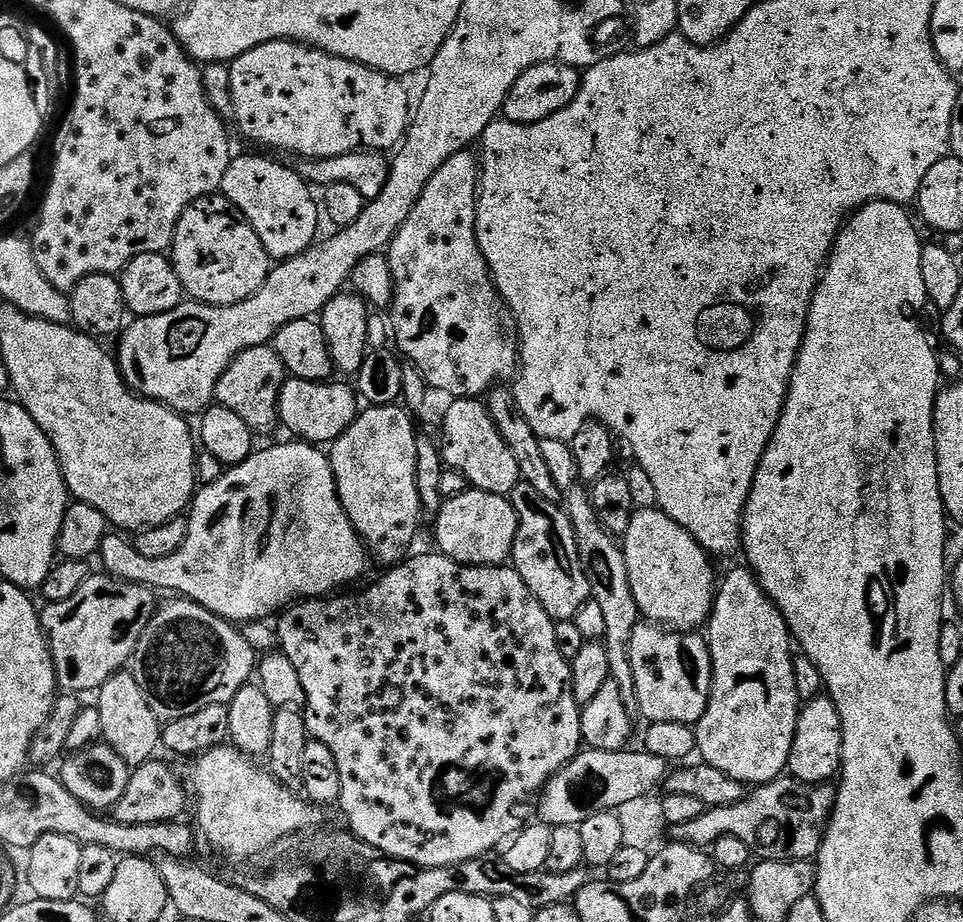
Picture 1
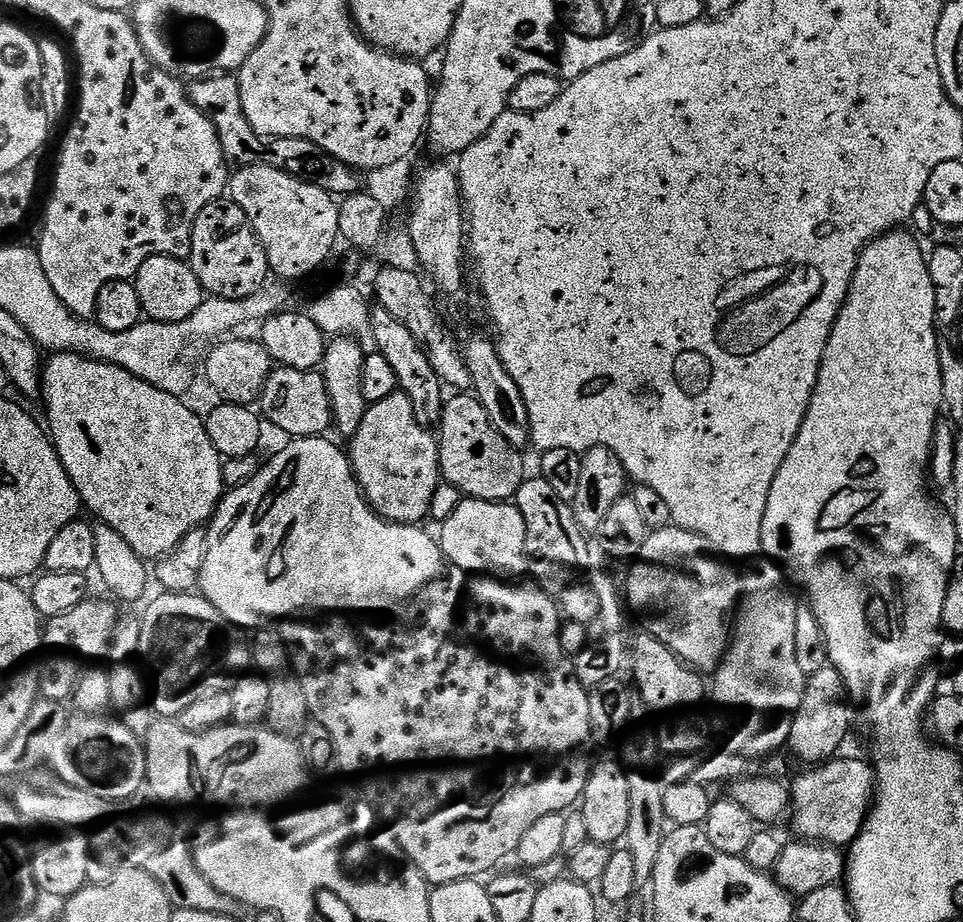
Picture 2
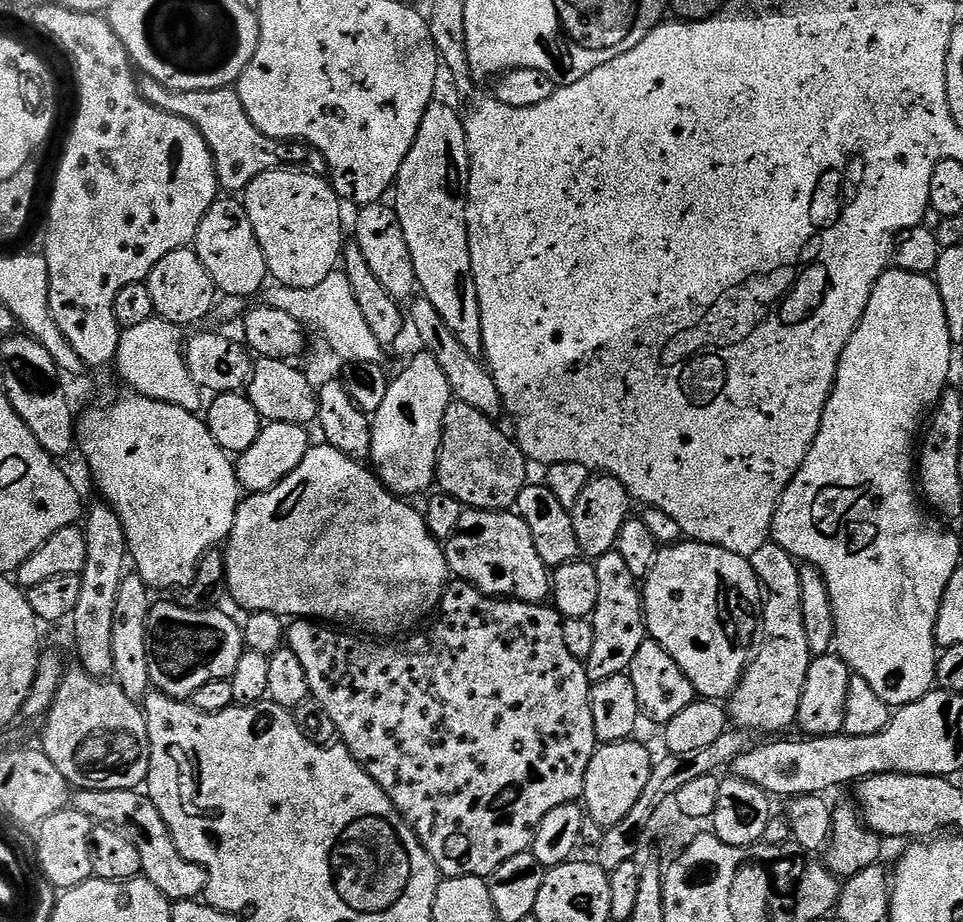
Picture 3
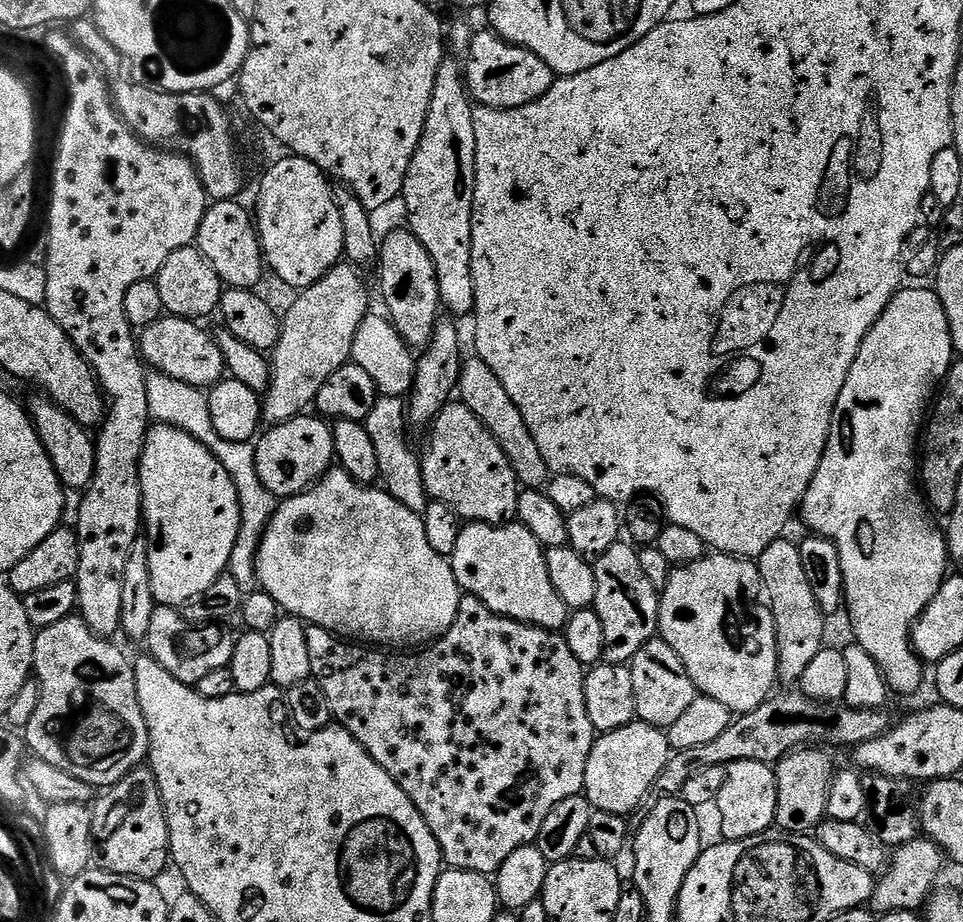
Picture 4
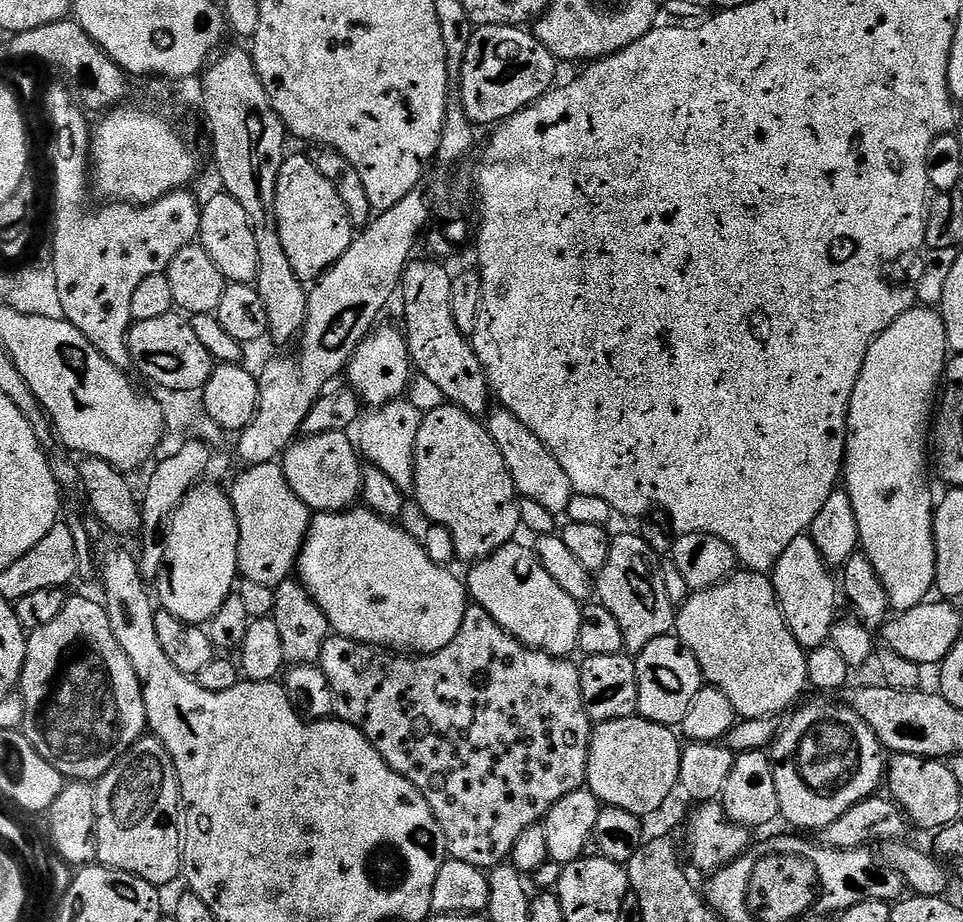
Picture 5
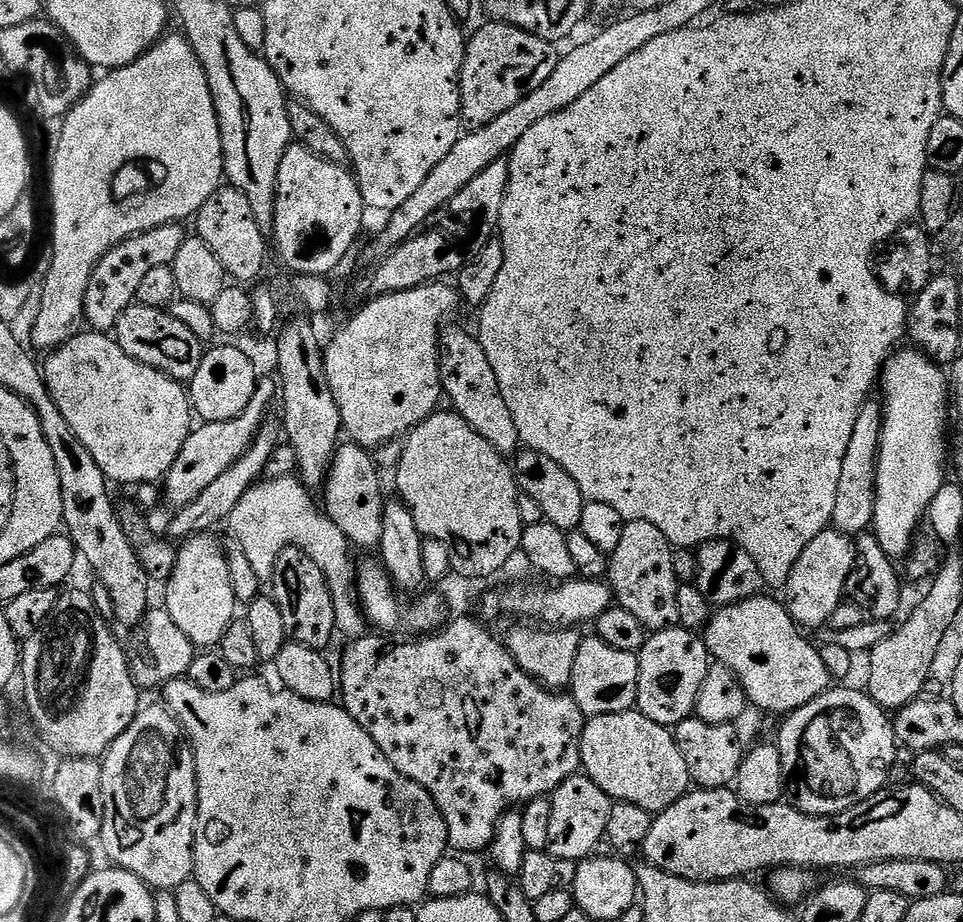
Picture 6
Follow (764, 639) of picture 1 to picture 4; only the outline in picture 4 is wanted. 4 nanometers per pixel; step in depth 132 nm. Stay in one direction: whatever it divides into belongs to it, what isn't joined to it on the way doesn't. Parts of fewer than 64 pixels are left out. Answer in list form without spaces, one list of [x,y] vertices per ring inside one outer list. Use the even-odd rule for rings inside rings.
[[[788,538],[770,542],[770,546],[766,546],[764,553],[758,557],[758,567],[762,588],[776,627],[779,679],[799,682],[806,666],[810,666],[810,658],[814,658],[814,654],[818,654],[821,648],[825,647],[824,611],[814,598],[814,590],[810,590],[799,547],[795,543],[791,544]]]

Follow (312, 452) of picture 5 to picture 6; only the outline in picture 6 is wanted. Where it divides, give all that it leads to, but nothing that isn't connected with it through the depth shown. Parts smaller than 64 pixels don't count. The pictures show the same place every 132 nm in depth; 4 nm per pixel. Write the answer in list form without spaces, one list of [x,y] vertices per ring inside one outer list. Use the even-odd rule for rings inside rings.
[[[344,442],[337,447],[332,465],[328,467],[328,478],[322,489],[323,507],[326,515],[346,534],[349,545],[360,548],[379,549],[382,538],[382,514],[386,496],[380,493],[380,476],[377,463],[369,449],[360,445]]]

